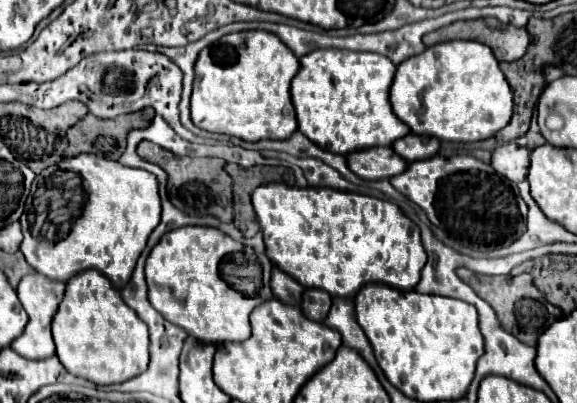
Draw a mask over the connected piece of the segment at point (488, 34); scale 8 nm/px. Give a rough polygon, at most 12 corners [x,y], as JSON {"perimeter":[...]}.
{"perimeter":[[494,18],[462,20],[424,36],[430,48],[446,40],[476,40],[498,62],[526,54],[526,28]]}

